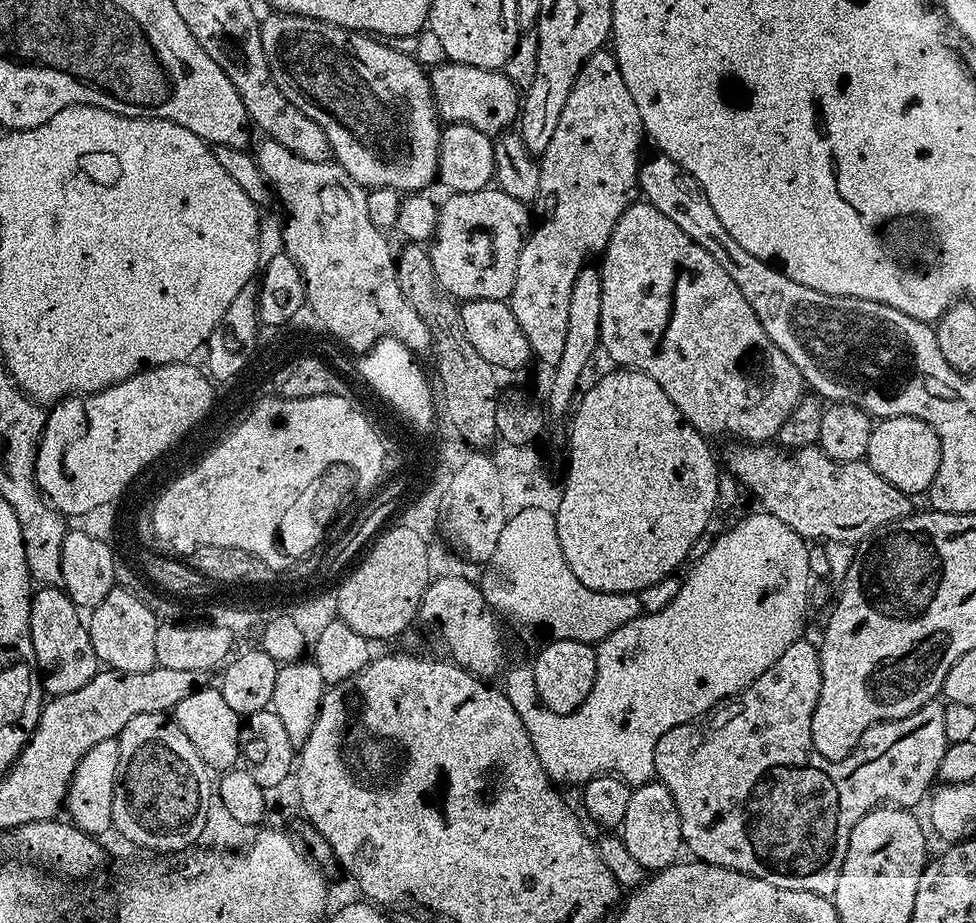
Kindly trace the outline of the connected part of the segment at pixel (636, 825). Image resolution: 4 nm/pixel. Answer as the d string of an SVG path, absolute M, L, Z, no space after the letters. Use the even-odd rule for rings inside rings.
M649 782L638 784L633 787L630 794L630 802L626 806L626 818L618 829L622 837L626 850L630 850L632 855L645 870L659 870L669 868L677 859L676 851L682 848L682 830L680 829L680 815L678 806L674 806L674 798L665 784L659 782Z

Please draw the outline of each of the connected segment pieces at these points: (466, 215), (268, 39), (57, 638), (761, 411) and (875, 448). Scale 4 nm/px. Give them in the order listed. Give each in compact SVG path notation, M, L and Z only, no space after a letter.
M489 186L473 192L454 192L445 195L436 223L436 233L427 249L434 274L441 287L457 301L502 300L507 301L514 290L514 274L518 274L518 254L530 231L530 208L525 201L510 198L500 188Z
M269 11L260 21L260 33L262 34L262 54L266 54L266 62L278 90L306 114L306 118L314 118L318 126L322 126L326 138L330 141L332 155L335 163L341 164L365 190L375 188L394 188L400 194L411 194L427 189L427 184L431 180L437 179L438 154L440 153L440 133L442 131L442 121L436 111L436 101L432 99L432 81L425 66L416 60L415 55L407 56L392 50L390 46L382 45L376 42L371 35L363 32L352 32L349 28L339 28L333 24L327 24L321 20L315 20L309 16L299 16L289 12Z
M40 586L33 591L30 602L30 642L34 646L40 683L49 697L79 690L101 671L102 665L94 654L85 617L75 602L64 593L63 587Z
M637 202L618 218L602 259L598 264L602 278L600 347L610 354L614 365L650 374L666 390L666 398L705 438L737 436L737 441L750 444L776 438L806 395L804 379L798 366L770 342L758 314L715 258L690 234L682 234L666 214L646 202Z
M885 416L879 422L873 423L870 434L870 446L866 457L868 465L875 470L890 486L898 486L898 490L909 494L927 493L928 488L934 482L934 474L938 474L940 465L940 439L938 434L929 424L922 422L918 418L909 416Z

